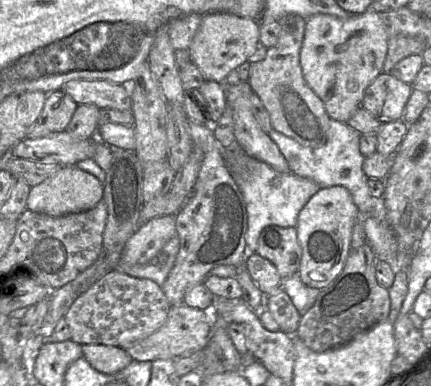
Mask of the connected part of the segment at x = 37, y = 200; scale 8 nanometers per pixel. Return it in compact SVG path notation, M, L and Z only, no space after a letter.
M67 165L62 166L52 177L31 188L27 208L31 211L61 217L92 209L103 199L103 195L104 185L96 176L76 165Z

